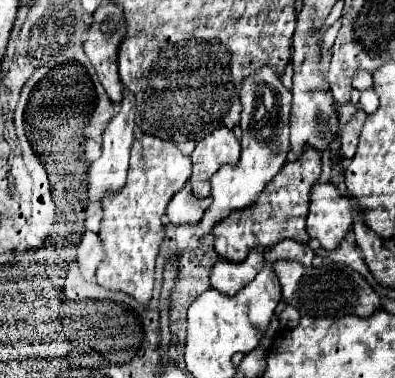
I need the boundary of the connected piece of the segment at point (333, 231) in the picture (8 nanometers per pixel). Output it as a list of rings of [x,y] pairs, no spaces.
[[[320,181],[310,191],[306,229],[324,249],[334,249],[352,227],[354,205],[344,195],[338,185]]]

